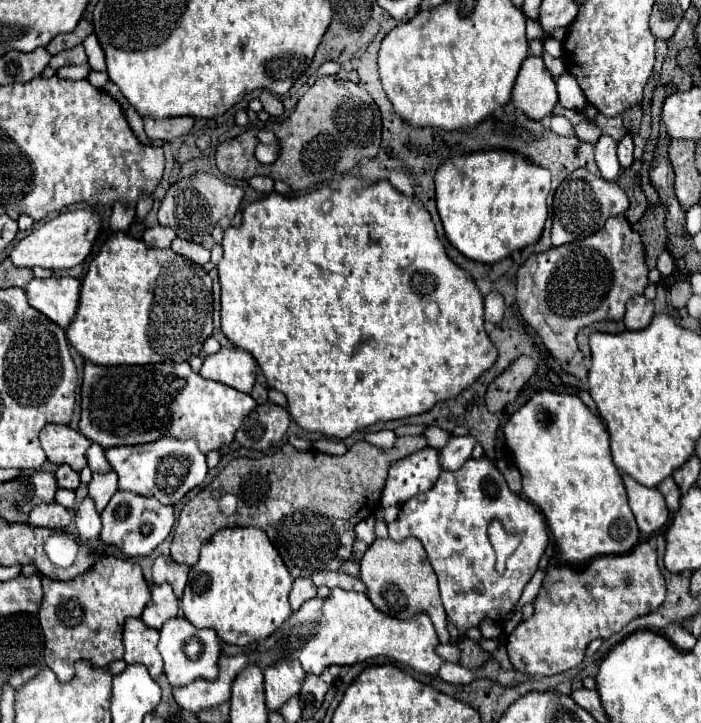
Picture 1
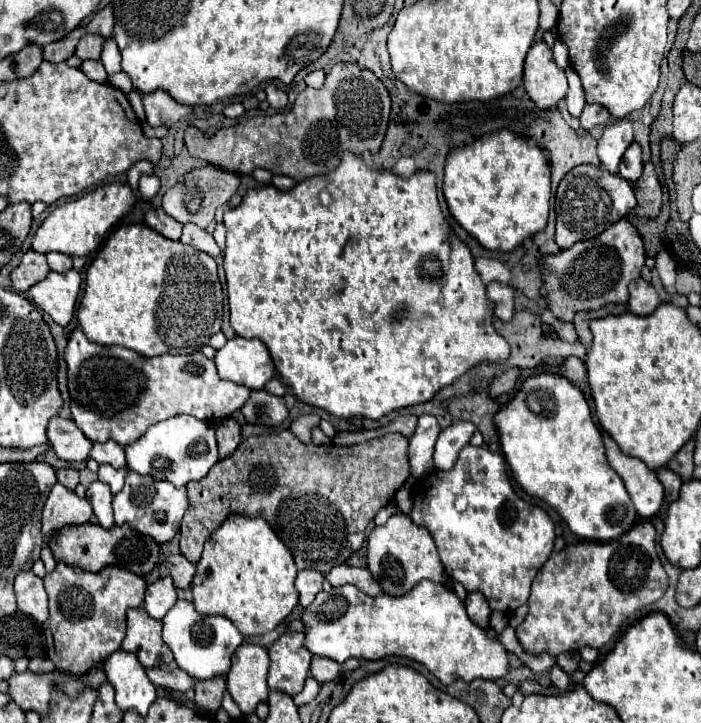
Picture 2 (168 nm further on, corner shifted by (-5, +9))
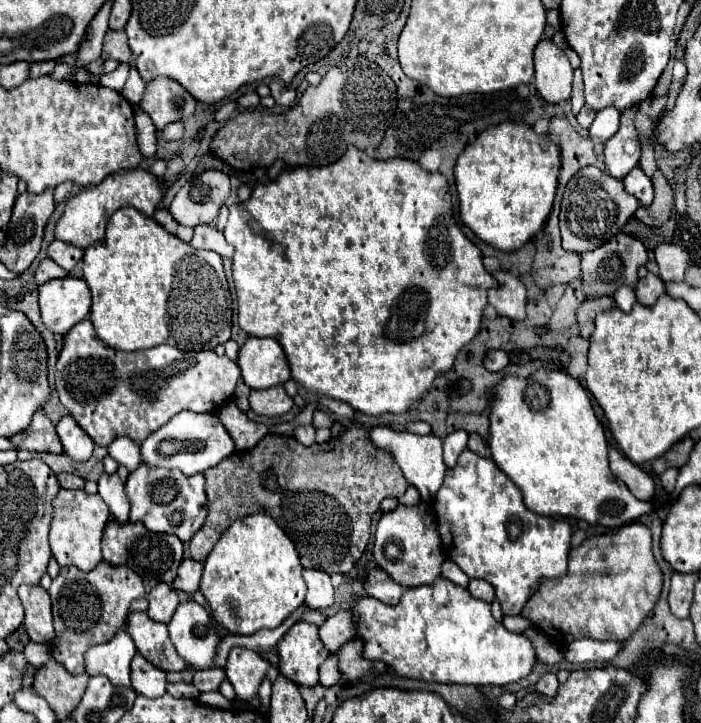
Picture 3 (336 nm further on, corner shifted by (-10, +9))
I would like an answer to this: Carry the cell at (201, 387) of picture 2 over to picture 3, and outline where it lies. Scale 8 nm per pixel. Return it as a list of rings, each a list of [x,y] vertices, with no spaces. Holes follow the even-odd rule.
[[[90,320],[78,322],[66,334],[56,362],[56,392],[60,402],[70,410],[80,428],[100,446],[110,446],[118,436],[130,436],[132,440],[142,442],[148,434],[156,432],[182,410],[216,412],[222,404],[232,400],[238,378],[238,364],[226,356],[216,356],[214,350],[184,352],[166,344],[138,352],[114,350],[112,346],[106,346],[106,342],[102,342],[98,336],[94,336],[94,326]]]

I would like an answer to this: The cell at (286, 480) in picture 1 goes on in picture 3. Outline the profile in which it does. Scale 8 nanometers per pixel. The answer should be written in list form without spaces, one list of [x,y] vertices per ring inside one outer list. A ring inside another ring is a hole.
[[[346,426],[340,438],[330,438],[330,448],[322,444],[302,446],[292,436],[266,434],[252,450],[234,452],[218,466],[204,472],[206,474],[206,494],[208,494],[208,518],[200,532],[190,540],[190,552],[194,560],[204,562],[208,552],[214,548],[222,532],[238,518],[252,512],[268,512],[280,528],[290,536],[300,554],[304,568],[324,570],[326,574],[350,572],[354,564],[364,554],[364,548],[370,540],[370,522],[372,514],[380,508],[384,496],[400,498],[406,492],[408,482],[394,462],[388,450],[376,448],[370,442],[368,430],[360,426]]]

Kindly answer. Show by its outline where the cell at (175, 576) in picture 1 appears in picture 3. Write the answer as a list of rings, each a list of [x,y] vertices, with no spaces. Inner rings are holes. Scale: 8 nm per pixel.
[[[186,558],[180,568],[178,576],[174,580],[174,588],[182,590],[186,594],[194,594],[200,588],[200,576],[202,576],[202,562],[196,562],[192,558]]]

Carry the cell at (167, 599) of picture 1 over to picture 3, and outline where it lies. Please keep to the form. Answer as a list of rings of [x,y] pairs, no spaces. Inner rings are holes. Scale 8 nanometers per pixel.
[[[156,584],[150,592],[150,606],[148,606],[148,616],[156,622],[168,624],[170,618],[176,612],[176,606],[180,604],[178,594],[172,586],[168,584]]]

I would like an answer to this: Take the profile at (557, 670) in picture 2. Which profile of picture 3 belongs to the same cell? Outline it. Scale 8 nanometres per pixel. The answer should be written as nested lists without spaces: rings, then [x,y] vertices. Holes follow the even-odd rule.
[[[544,674],[544,676],[534,684],[534,694],[538,694],[540,698],[554,698],[556,690],[558,690],[556,674]]]

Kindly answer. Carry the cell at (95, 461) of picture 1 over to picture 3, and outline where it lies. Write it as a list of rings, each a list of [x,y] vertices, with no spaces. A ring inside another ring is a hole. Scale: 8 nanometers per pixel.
[[[126,436],[116,438],[116,440],[110,444],[108,452],[110,452],[110,456],[112,456],[118,464],[126,466],[130,472],[136,470],[136,468],[142,464],[142,458],[140,458],[140,444],[134,442],[132,438],[126,438]]]

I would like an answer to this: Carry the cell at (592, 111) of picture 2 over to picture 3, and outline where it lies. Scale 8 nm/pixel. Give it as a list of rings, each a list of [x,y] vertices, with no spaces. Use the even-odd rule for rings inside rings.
[[[582,106],[582,110],[580,110],[578,116],[576,116],[576,120],[578,120],[578,124],[580,124],[582,128],[590,128],[590,124],[592,124],[594,118],[596,118],[596,112],[590,110],[590,106]]]

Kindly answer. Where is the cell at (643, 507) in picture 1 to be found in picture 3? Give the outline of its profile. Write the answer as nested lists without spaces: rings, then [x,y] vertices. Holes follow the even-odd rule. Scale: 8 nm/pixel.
[[[610,448],[608,458],[610,458],[610,470],[614,472],[614,476],[620,478],[638,500],[652,500],[654,480],[646,472],[642,472],[638,466],[634,466],[616,448]]]

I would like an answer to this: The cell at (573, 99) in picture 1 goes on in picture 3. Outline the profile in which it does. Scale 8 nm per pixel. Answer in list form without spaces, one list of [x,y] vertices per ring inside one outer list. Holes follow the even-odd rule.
[[[574,70],[574,88],[572,88],[572,112],[578,114],[580,108],[584,106],[584,86],[582,86],[582,72]]]

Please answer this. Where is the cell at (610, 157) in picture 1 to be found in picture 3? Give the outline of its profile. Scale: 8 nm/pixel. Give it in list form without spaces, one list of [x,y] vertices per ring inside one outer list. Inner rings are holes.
[[[638,104],[626,108],[622,112],[618,132],[604,144],[606,168],[618,180],[628,176],[628,172],[638,164],[638,158],[640,158],[640,142],[634,130],[636,112],[638,112]]]

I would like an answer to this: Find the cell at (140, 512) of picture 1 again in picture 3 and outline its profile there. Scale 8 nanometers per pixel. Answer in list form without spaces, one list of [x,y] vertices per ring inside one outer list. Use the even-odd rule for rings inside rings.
[[[140,464],[140,468],[130,472],[126,480],[126,494],[132,504],[130,522],[142,522],[150,532],[174,534],[182,542],[190,542],[208,514],[204,474],[184,476],[180,470],[150,468],[146,464]]]

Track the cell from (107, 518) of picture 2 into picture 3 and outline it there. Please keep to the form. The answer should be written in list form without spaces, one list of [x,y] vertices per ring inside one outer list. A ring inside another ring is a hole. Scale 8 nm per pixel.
[[[102,474],[98,480],[98,494],[108,504],[116,522],[126,522],[130,512],[130,500],[124,492],[124,482],[118,474]]]

